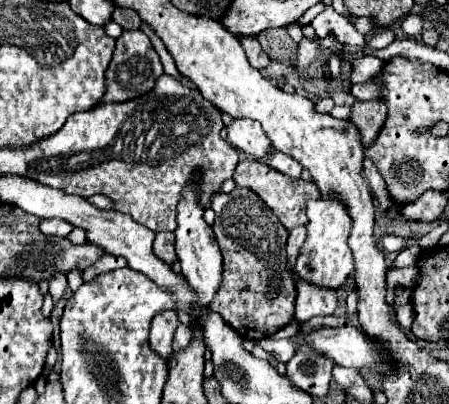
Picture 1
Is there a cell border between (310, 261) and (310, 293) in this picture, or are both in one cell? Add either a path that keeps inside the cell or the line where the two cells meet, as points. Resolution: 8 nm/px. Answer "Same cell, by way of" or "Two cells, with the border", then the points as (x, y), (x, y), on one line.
Two cells, with the border (295, 276), (303, 278), (308, 282), (313, 282), (318, 286), (327, 286), (328, 288), (337, 289), (339, 291)

